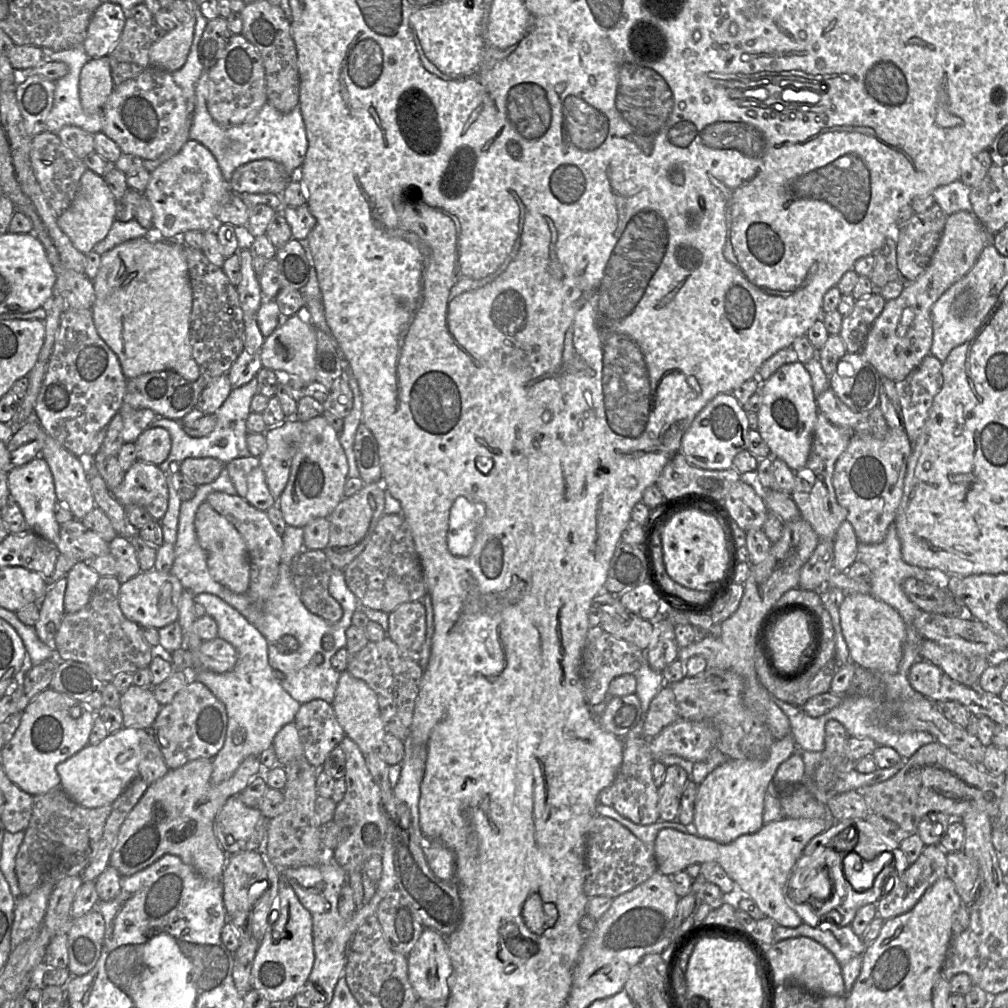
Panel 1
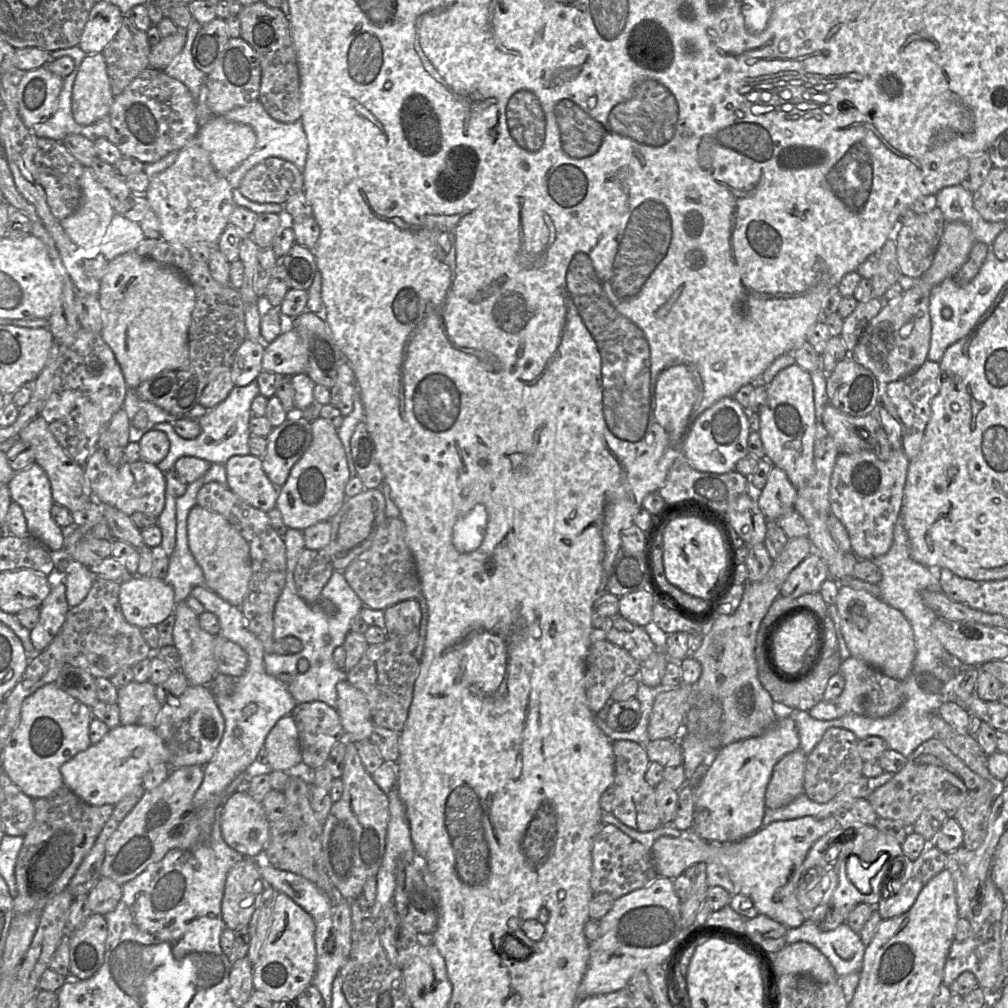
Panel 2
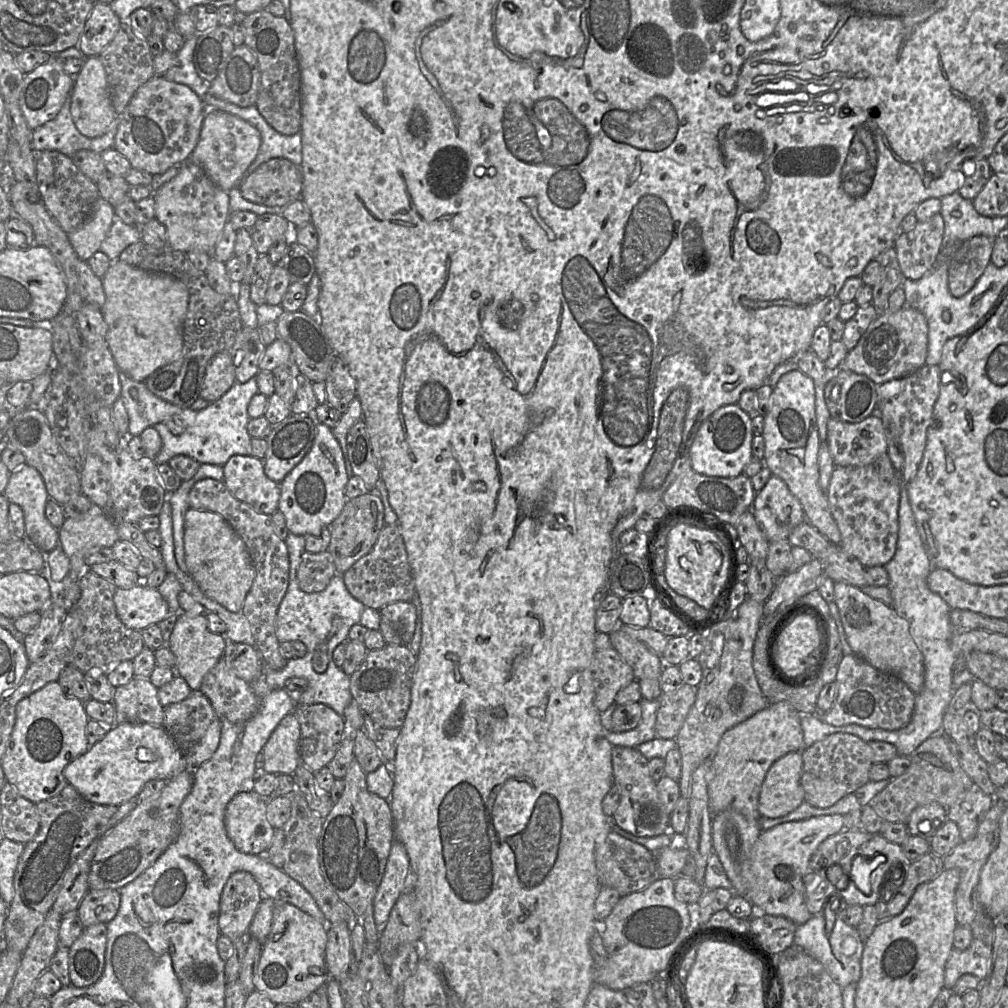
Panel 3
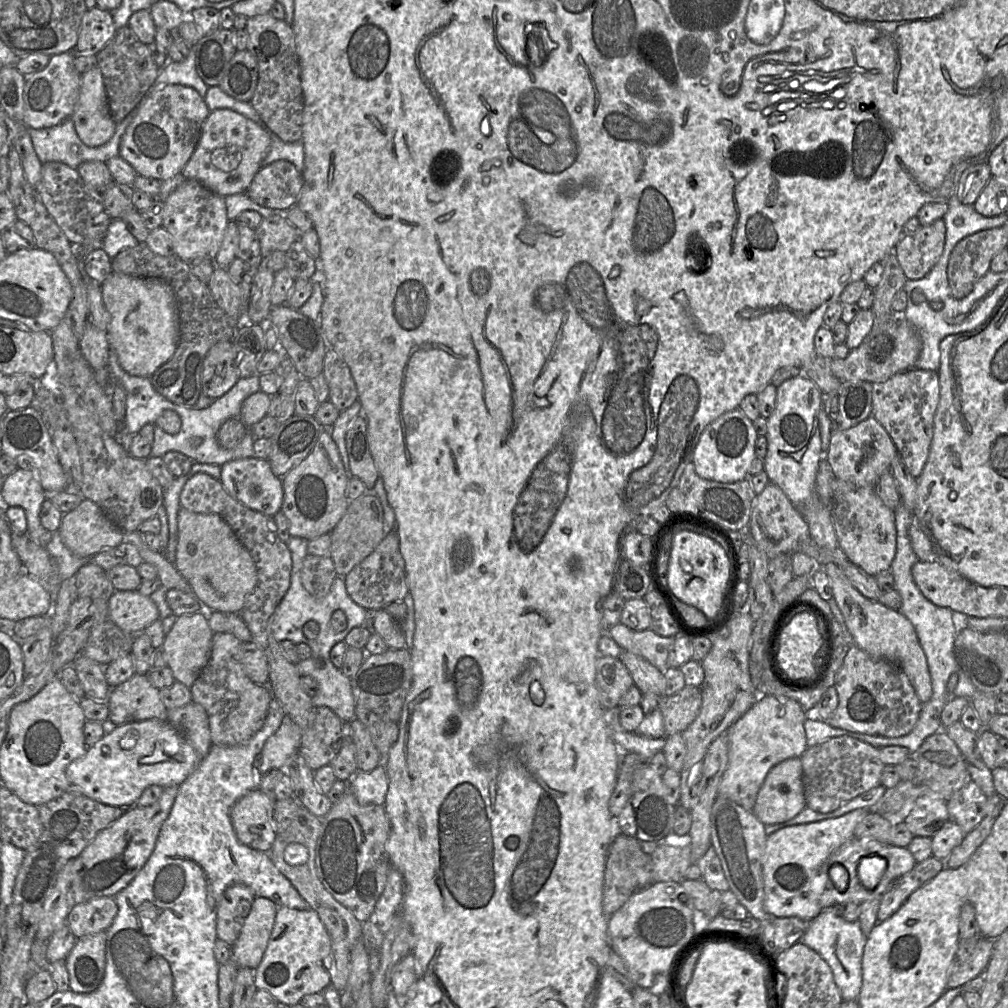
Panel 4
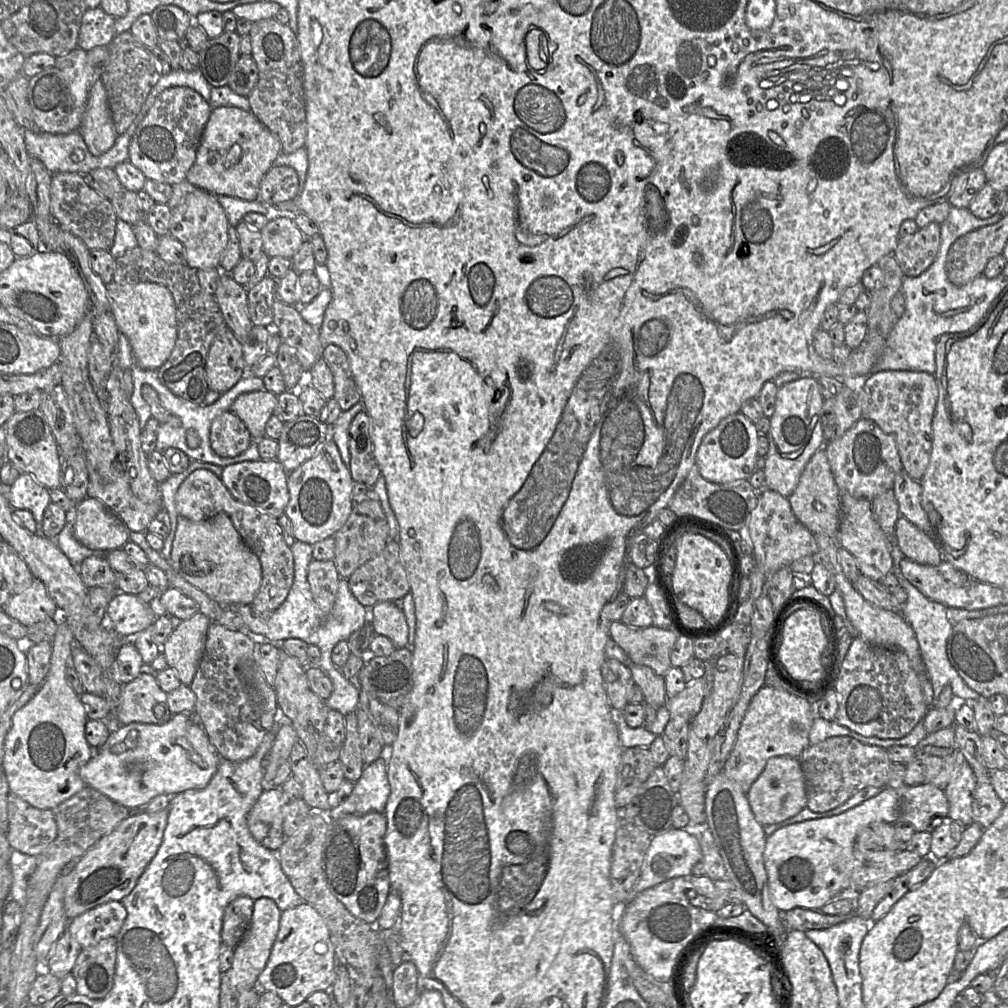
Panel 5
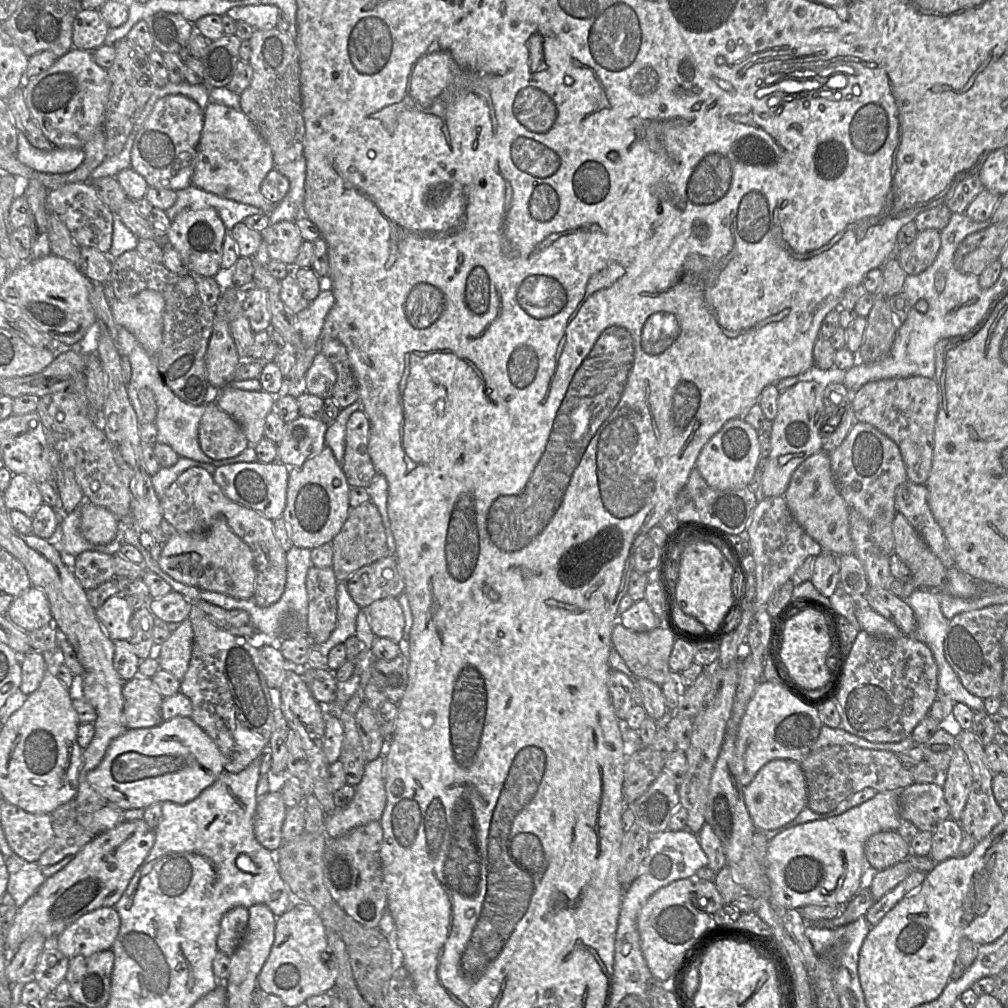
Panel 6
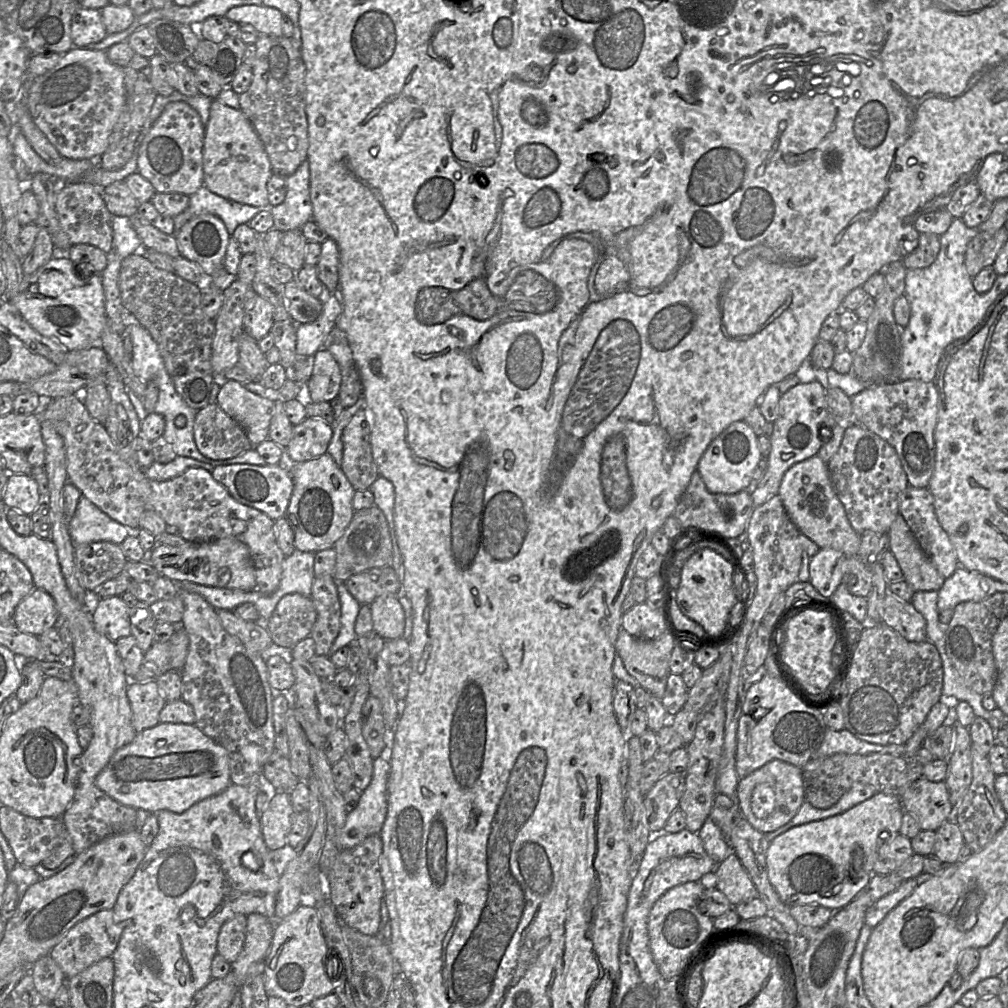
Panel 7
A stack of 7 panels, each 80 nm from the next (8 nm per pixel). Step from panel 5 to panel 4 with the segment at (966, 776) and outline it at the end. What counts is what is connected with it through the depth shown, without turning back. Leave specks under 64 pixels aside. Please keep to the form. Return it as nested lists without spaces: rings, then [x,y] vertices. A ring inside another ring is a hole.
[[[970,780],[947,801],[949,820],[956,823],[966,835],[985,817],[987,796]]]

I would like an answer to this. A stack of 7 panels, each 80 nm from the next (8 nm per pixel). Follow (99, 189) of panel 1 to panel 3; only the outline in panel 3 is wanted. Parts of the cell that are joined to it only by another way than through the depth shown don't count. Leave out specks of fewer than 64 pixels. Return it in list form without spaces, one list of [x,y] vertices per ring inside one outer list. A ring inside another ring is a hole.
[[[101,196],[95,202],[90,216],[75,231],[67,234],[78,258],[87,261],[104,241],[114,219],[115,208]]]

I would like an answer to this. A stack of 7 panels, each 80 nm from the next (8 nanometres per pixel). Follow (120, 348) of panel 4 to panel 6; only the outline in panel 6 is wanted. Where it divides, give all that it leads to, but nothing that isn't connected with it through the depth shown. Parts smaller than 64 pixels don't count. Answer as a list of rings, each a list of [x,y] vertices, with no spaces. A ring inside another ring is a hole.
[[[146,289],[127,301],[110,301],[114,321],[130,331],[144,350],[157,356],[162,344],[163,296],[154,290]]]

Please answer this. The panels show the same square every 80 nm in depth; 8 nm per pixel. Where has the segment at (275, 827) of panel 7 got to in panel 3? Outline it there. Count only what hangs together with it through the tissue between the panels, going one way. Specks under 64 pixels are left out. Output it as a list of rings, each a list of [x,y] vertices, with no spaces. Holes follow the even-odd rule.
[[[244,788],[228,803],[225,829],[239,851],[265,855],[270,848],[275,829],[268,819],[267,800],[253,789]]]

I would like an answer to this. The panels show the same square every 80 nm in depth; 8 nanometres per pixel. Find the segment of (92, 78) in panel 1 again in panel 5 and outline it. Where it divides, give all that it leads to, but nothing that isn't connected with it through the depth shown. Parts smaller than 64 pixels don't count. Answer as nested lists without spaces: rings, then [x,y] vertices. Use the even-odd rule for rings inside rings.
[[[101,77],[97,78],[88,92],[86,109],[78,130],[94,156],[107,152],[115,143],[115,132],[107,93]]]

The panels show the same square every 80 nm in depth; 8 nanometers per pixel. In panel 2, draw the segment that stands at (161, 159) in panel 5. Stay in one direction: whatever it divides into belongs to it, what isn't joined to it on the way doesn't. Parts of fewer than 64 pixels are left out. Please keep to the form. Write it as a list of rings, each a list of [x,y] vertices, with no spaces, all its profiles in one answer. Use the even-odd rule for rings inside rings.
[[[153,67],[143,70],[120,95],[114,97],[108,116],[110,118],[108,140],[121,151],[124,157],[135,158],[144,164],[157,162],[168,153],[181,150],[188,143],[195,142],[200,129],[196,100],[189,89],[165,71]]]

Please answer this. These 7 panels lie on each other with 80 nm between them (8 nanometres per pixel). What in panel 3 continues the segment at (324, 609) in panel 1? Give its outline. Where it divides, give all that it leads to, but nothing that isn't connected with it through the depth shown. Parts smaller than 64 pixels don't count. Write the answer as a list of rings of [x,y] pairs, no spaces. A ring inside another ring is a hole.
[[[305,550],[297,569],[299,588],[306,593],[321,592],[335,574],[333,557],[328,550],[320,553]]]

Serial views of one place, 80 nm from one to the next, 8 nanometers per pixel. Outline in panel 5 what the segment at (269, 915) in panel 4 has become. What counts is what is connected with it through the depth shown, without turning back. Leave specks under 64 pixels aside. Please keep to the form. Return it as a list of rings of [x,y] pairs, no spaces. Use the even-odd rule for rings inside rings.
[[[261,897],[255,900],[251,923],[246,934],[234,949],[232,966],[229,971],[229,980],[235,988],[236,998],[237,994],[243,991],[258,988],[258,977],[268,962],[279,931],[281,913],[282,911],[271,898]]]

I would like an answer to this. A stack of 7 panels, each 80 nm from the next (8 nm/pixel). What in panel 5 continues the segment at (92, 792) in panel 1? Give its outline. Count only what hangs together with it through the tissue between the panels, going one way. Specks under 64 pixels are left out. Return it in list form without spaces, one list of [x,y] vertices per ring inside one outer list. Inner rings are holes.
[[[174,714],[164,724],[133,722],[112,728],[105,743],[94,748],[90,760],[80,768],[80,777],[86,786],[130,810],[145,808],[157,795],[205,788],[221,757],[193,715]]]

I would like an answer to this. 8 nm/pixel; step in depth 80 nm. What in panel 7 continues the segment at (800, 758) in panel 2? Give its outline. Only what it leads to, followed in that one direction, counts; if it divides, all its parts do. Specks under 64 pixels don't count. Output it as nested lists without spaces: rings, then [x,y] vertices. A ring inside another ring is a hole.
[[[774,759],[738,782],[737,796],[742,815],[752,827],[770,833],[787,824],[805,801],[802,768]]]

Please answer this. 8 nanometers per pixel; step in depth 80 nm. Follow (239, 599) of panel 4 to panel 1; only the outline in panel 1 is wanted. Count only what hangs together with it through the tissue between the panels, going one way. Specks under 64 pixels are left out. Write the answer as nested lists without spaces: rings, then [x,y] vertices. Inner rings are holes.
[[[206,501],[198,507],[194,524],[198,541],[206,552],[207,566],[213,579],[235,593],[246,593],[250,584],[249,555],[245,541],[235,526]]]

